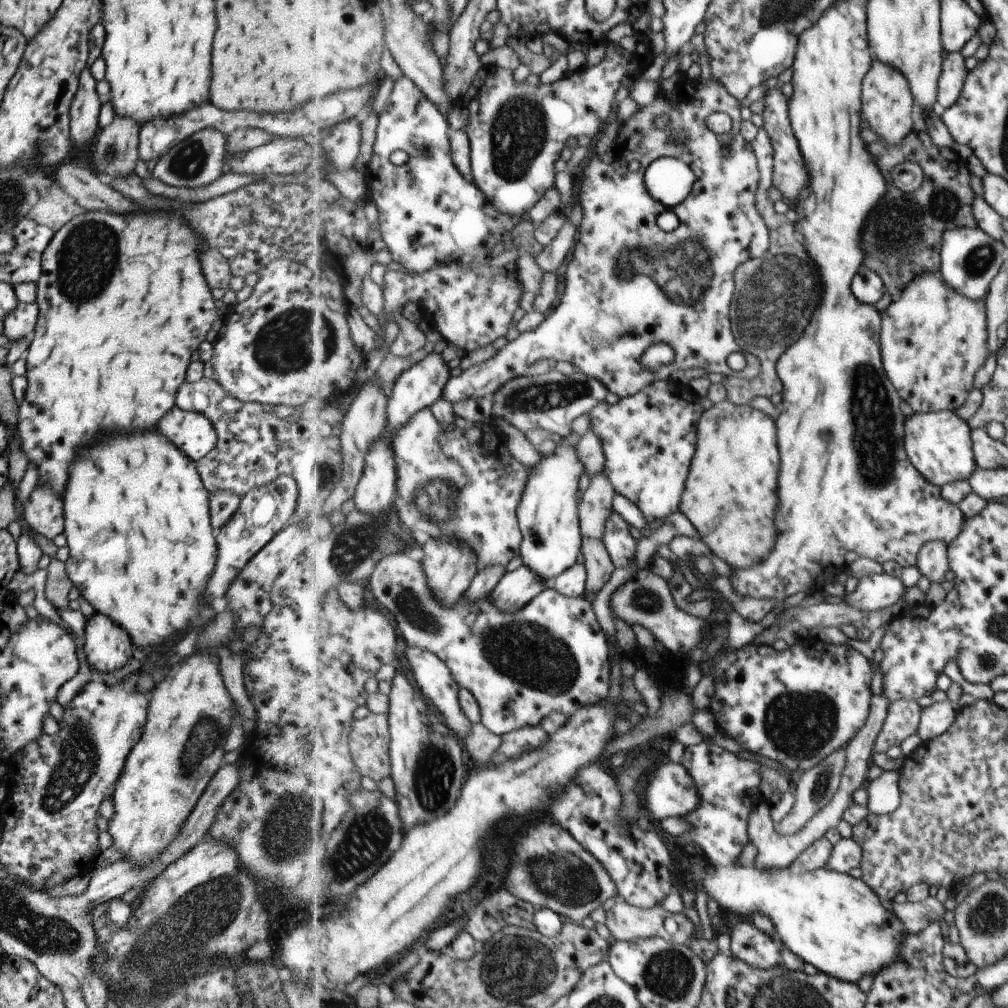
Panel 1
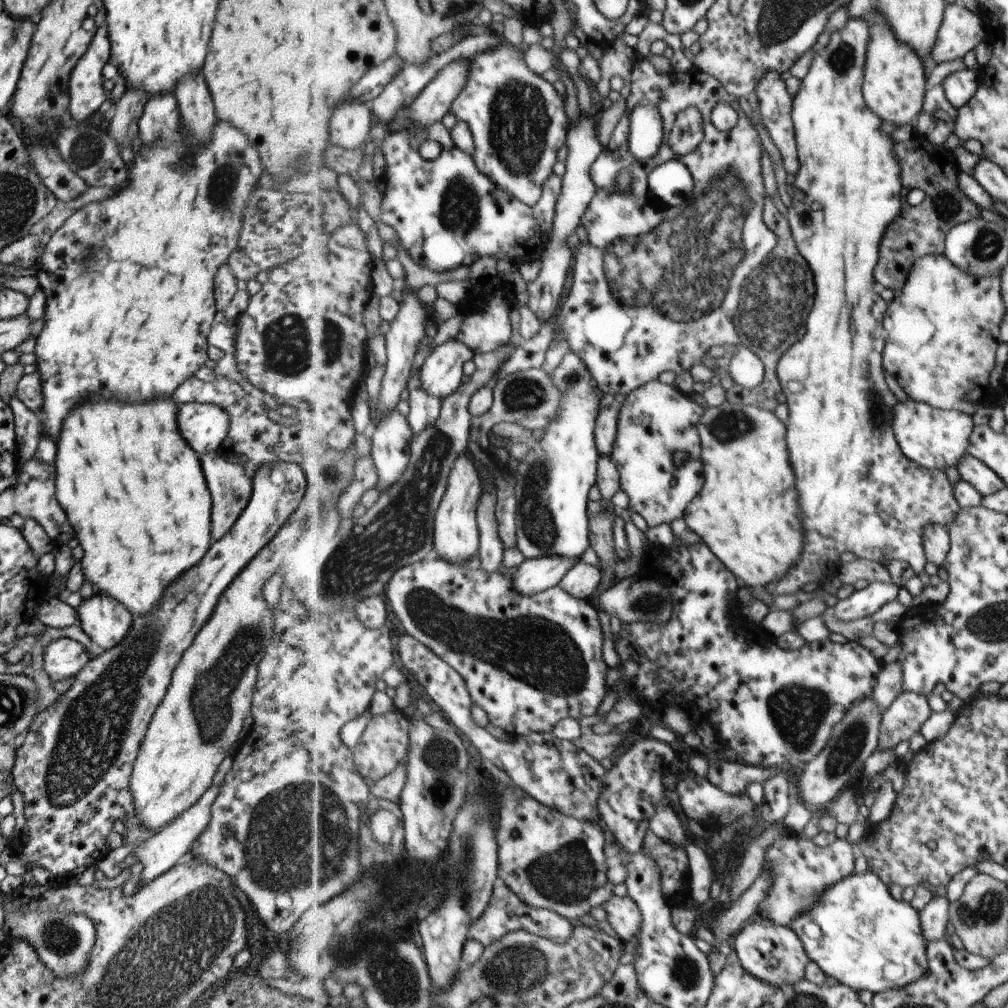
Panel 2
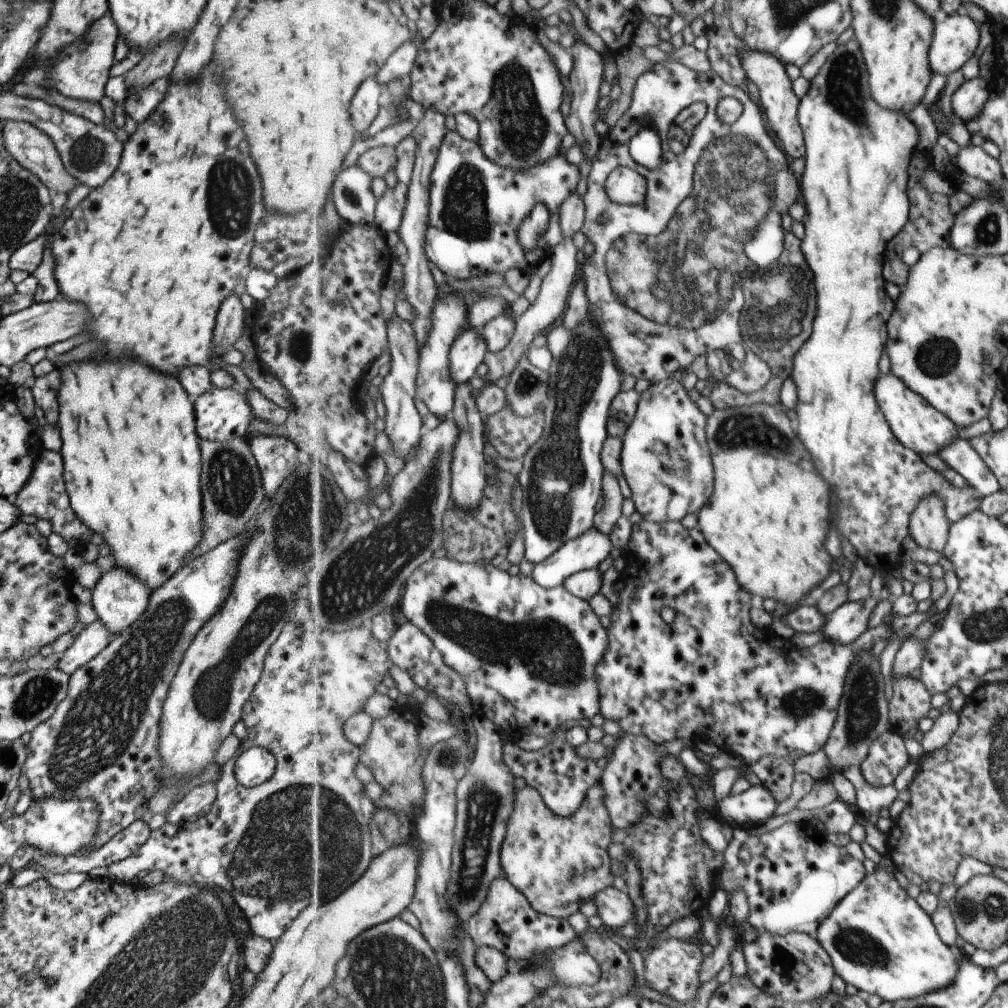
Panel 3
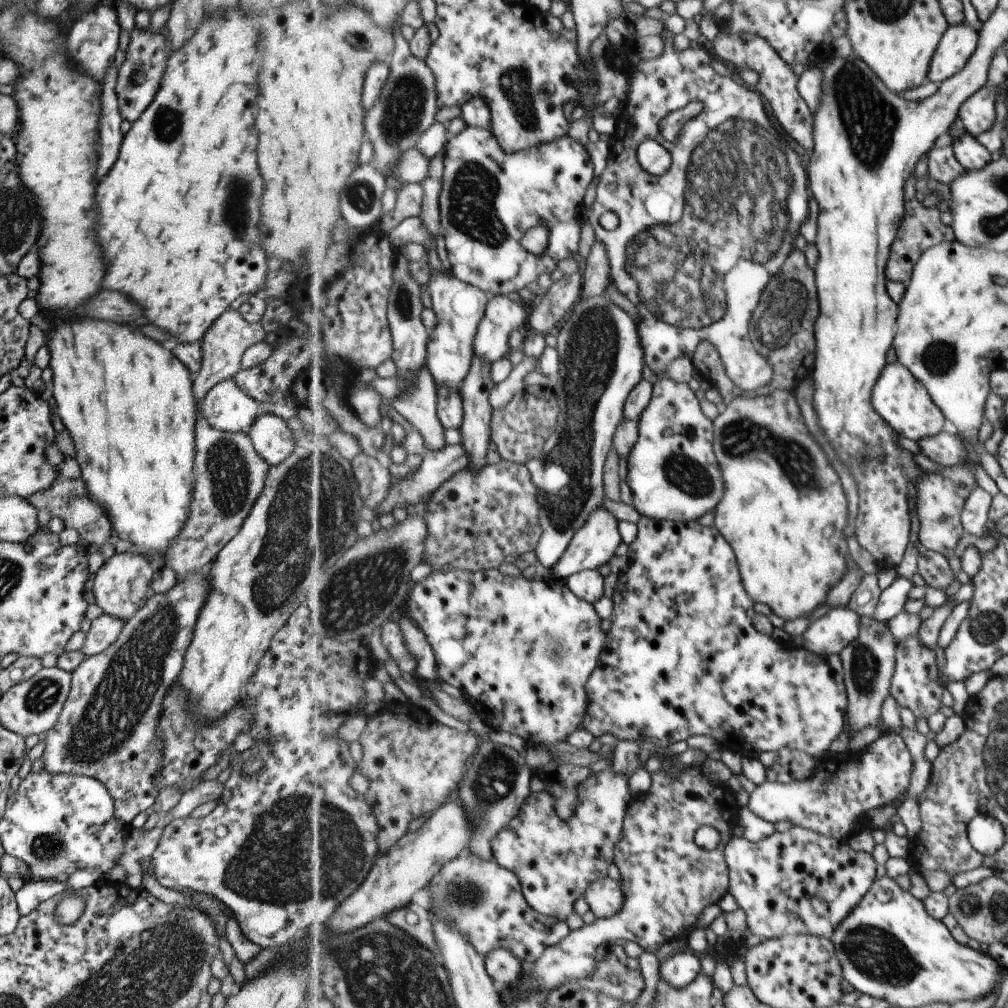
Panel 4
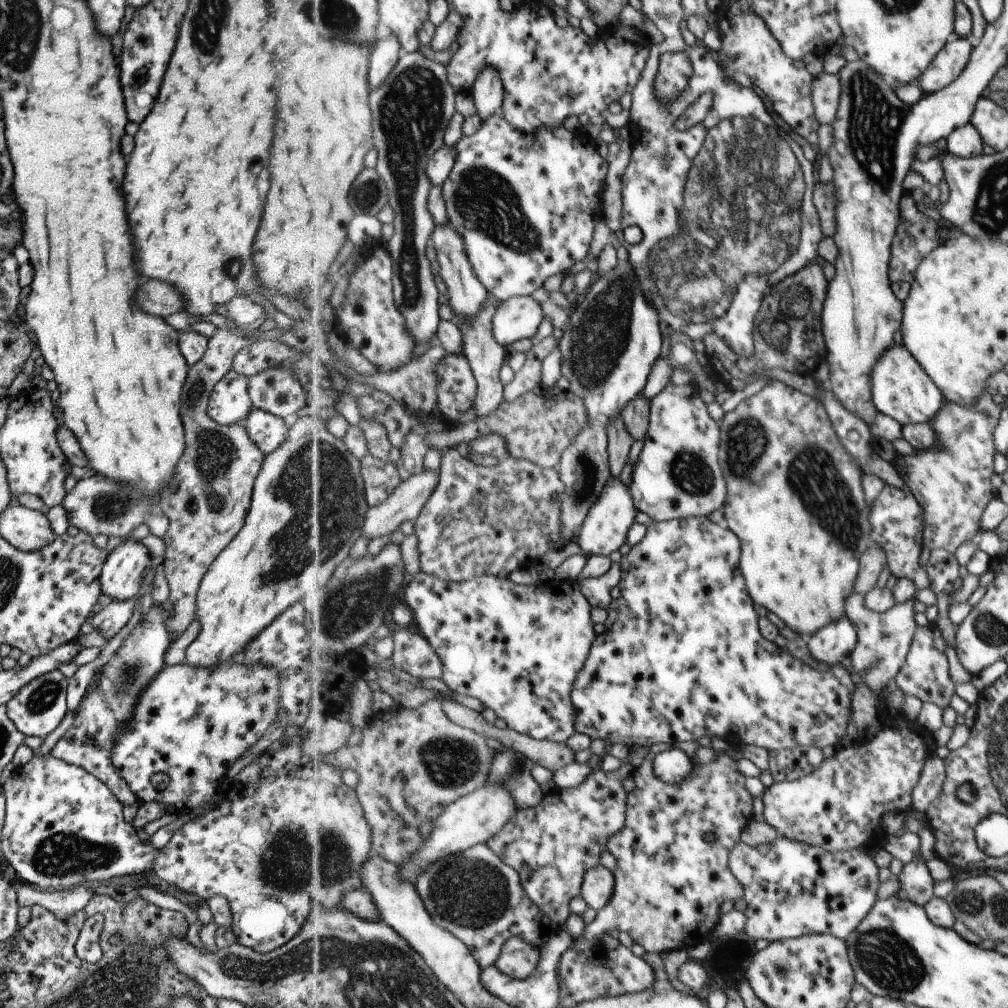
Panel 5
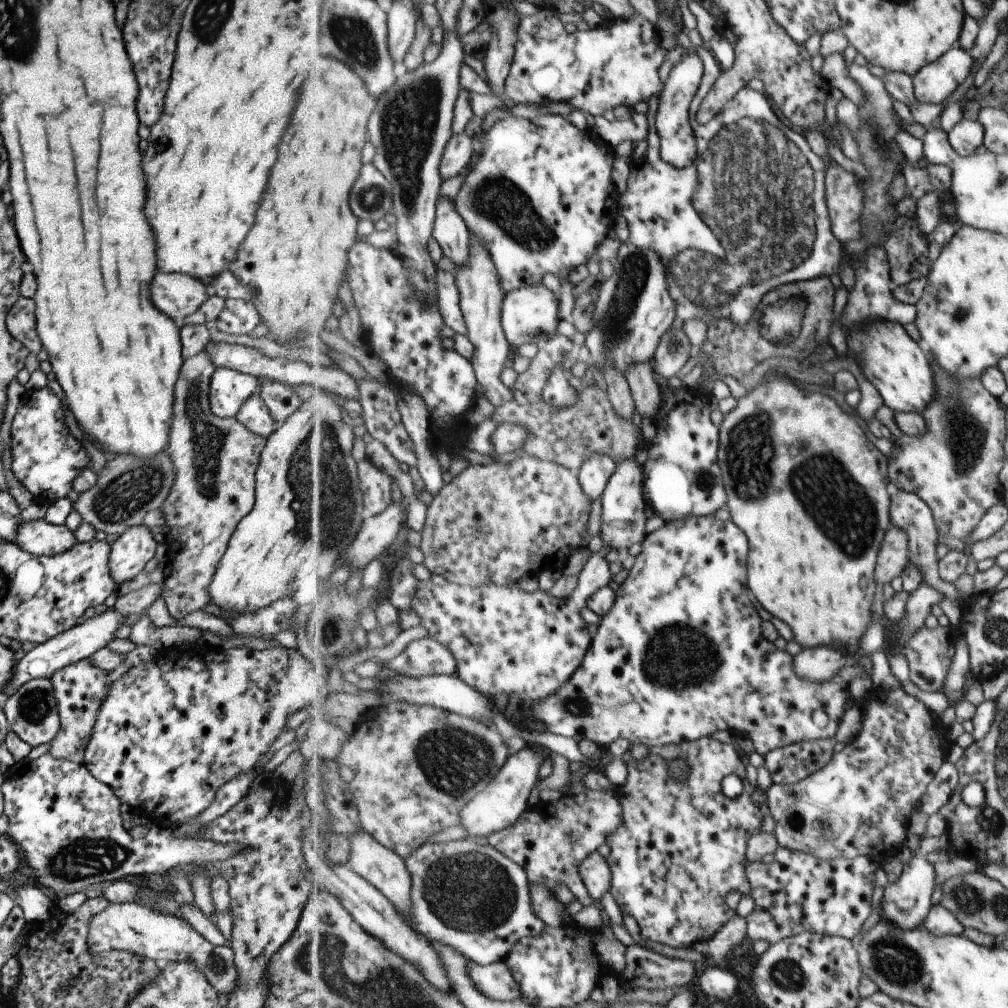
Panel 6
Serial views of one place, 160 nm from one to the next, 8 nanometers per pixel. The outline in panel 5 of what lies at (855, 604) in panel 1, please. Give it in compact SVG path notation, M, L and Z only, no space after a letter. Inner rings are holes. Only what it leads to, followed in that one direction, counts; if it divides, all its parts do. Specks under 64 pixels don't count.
M846 616L827 624L807 639L810 655L827 665L844 664L858 644L858 629L855 622Z

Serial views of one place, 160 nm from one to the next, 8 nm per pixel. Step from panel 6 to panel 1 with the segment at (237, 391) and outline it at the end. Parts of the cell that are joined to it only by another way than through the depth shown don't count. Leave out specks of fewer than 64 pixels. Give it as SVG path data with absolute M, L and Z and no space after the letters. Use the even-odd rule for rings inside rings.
M175 404L159 420L157 430L195 463L216 445L216 432L211 421L203 414L181 410Z

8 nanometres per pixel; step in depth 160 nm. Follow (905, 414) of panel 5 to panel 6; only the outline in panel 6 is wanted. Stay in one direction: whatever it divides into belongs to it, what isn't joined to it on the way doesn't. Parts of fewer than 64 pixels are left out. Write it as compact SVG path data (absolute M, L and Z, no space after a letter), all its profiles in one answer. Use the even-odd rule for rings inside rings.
M883 320L857 330L859 332L853 332L847 340L848 355L879 389L884 402L896 413L921 413L925 410L935 398L934 367L920 342L911 338L913 329L895 321Z

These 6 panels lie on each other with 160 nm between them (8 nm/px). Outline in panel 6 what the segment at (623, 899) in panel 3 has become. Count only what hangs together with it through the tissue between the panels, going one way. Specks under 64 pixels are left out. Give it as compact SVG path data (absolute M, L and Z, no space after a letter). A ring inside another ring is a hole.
M599 852L591 853L578 866L590 895L598 903L612 888L612 870L608 860Z

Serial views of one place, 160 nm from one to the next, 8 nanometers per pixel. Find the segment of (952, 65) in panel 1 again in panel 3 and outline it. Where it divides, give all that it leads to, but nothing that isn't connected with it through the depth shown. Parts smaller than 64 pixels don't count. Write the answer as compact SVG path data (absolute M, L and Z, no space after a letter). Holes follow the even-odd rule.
M981 78L969 79L952 96L951 106L958 120L968 123L980 115L987 100L986 82Z

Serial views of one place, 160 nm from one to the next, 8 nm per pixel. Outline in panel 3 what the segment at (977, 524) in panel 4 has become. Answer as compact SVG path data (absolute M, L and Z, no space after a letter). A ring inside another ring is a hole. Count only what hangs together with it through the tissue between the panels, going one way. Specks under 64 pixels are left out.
M855 38L850 40L843 46L838 46L833 54L828 57L819 72L811 80L809 92L801 99L801 104L798 110L800 123L804 130L804 137L806 140L806 156L805 168L801 174L802 194L805 196L804 201L807 202L807 218L805 218L805 226L807 226L807 236L803 240L803 252L815 272L815 282L817 282L817 292L819 292L819 312L817 312L817 320L815 320L815 330L811 340L803 346L803 350L799 352L799 356L795 358L795 382L799 386L799 436L803 436L803 442L807 442L807 448L811 448L811 452L815 452L815 460L819 460L819 470L823 472L823 476L827 476L827 480L831 480L831 486L837 488L839 498L841 498L841 506L839 506L839 518L843 520L843 534L850 544L855 548L858 556L867 558L871 554L875 556L887 556L887 554L899 554L903 548L903 540L909 536L909 522L914 514L914 510L918 504L929 495L936 494L942 499L946 500L946 515L951 523L958 523L962 521L968 514L975 512L980 505L981 496L977 494L973 485L967 485L965 488L957 488L951 486L951 483L941 476L931 465L928 465L922 455L915 452L913 449L907 448L895 436L890 422L887 420L883 409L877 404L875 398L875 382L879 378L879 360L885 352L887 346L887 322L895 312L895 302L891 300L891 296L885 290L885 278L883 278L883 262L885 262L885 252L887 252L887 244L891 242L910 222L910 196L909 191L909 166L911 166L911 158L913 152L917 152L917 144L919 144L919 128L913 120L909 120L907 110L894 111L880 105L872 95L872 88L870 86L870 72L864 59L864 54Z

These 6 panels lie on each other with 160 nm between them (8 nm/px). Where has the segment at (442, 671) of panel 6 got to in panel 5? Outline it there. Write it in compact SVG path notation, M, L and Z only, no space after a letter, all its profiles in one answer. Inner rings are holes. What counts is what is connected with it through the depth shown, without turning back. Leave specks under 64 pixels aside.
M401 626L391 635L394 641L391 658L397 672L407 672L422 680L425 678L443 680L443 661L425 635L421 636L414 627Z

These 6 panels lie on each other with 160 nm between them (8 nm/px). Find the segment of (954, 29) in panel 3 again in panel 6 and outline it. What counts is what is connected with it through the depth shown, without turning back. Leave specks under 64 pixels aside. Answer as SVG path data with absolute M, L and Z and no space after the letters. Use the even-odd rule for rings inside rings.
M958 44L958 46L946 52L939 60L927 64L914 76L914 95L922 103L943 104L969 78L969 74L973 72L973 63L973 58L969 56L967 50Z

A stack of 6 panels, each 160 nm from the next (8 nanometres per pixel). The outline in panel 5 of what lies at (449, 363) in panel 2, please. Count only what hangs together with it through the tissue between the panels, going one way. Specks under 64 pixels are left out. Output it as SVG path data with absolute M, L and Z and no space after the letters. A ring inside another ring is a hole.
M530 295L507 299L494 316L495 339L508 349L521 339L536 340L543 318L543 306Z

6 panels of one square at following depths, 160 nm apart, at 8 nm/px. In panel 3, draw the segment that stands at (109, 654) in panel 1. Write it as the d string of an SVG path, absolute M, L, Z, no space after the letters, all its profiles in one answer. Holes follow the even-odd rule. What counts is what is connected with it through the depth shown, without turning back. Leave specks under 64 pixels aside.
M113 566L112 569L101 573L97 582L90 590L91 606L96 612L98 619L110 633L118 635L121 630L131 626L141 616L147 606L147 601L152 590L134 574L125 569Z

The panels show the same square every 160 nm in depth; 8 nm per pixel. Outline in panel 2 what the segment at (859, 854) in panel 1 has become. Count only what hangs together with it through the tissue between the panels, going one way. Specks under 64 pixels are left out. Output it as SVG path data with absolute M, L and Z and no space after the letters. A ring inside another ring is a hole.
M785 834L773 843L761 856L765 869L772 872L774 885L769 895L760 904L759 914L762 919L771 919L775 924L789 927L801 915L810 913L812 908L822 899L826 889L833 887L840 880L846 879L855 872L856 854L852 842L838 839L827 847L819 847L811 840L795 838L797 834ZM789 836L789 838L787 838ZM789 854L789 864L787 864ZM787 870L789 870L789 892L791 902L787 902Z

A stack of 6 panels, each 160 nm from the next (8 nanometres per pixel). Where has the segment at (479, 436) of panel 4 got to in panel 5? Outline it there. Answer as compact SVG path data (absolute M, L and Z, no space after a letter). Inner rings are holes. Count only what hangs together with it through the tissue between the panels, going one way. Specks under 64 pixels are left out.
M489 293L478 315L475 315L472 319L461 319L457 322L464 336L463 354L470 360L471 368L478 380L478 395L475 399L475 409L473 409L476 410L477 417L488 417L506 401L504 394L506 386L501 382L499 372L507 362L511 350L499 344L494 335L494 316L501 302L503 301L499 297Z

